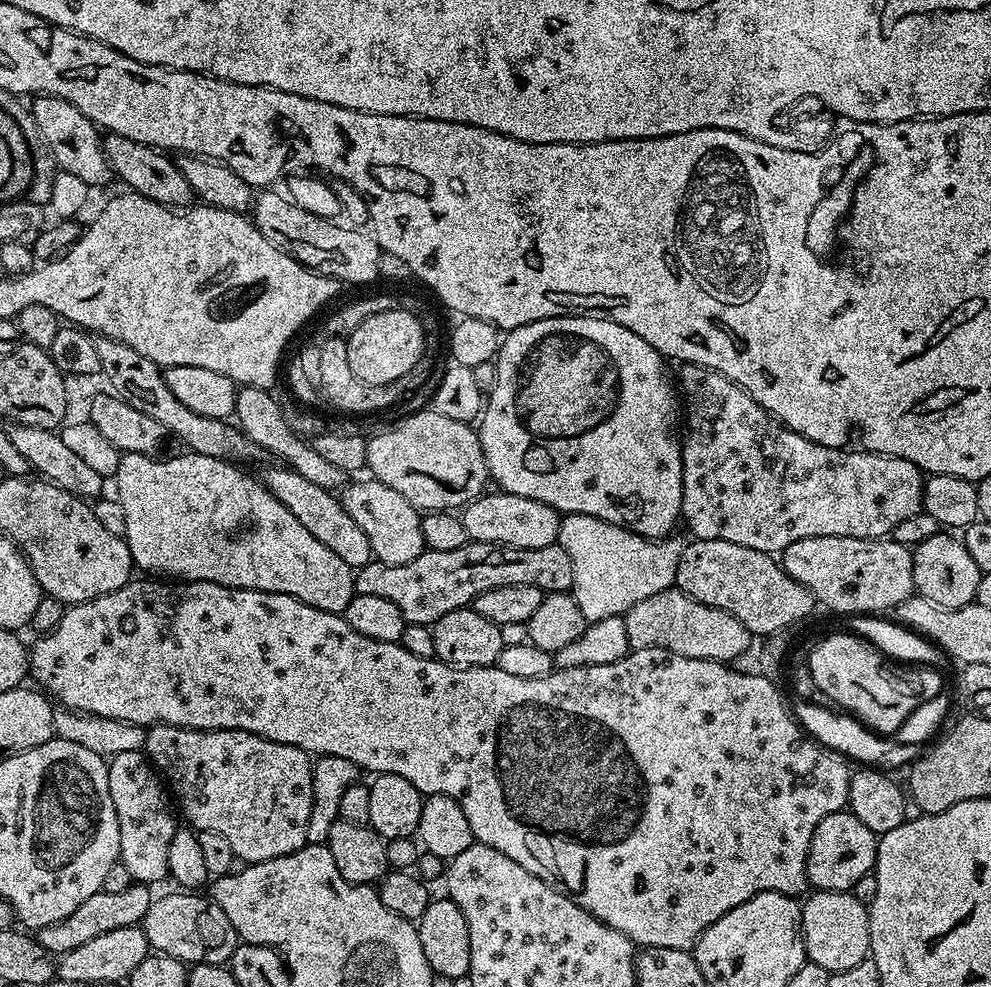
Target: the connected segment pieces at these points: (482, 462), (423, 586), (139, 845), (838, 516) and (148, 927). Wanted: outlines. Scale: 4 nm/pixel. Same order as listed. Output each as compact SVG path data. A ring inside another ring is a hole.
M421 410L403 417L396 424L396 428L388 428L377 436L369 435L367 471L375 479L381 480L390 490L398 490L406 502L425 513L443 512L445 510L460 510L464 505L476 499L485 491L490 477L486 458L482 454L482 446L477 429L471 423L463 424L454 418L445 418L431 410Z
M466 542L456 550L426 550L414 562L406 562L402 566L384 564L381 560L373 559L371 564L362 566L354 576L355 595L374 594L378 598L386 598L402 610L405 621L410 624L436 623L438 618L450 614L459 608L471 605L472 600L486 590L494 590L498 586L538 586L547 594L550 592L572 592L572 583L576 580L576 564L572 556L564 548L563 543L557 542L550 546L538 546L538 550L525 548L507 548L501 544L478 544Z
M120 751L111 757L108 762L108 781L111 800L119 818L119 861L126 866L135 883L154 886L156 882L166 880L169 877L166 862L169 844L178 822L175 822L168 804L167 791L147 755L143 751Z
M695 366L681 367L680 384L678 380L678 388L682 393L682 404L688 407L688 433L682 436L682 447L680 453L682 454L682 462L684 463L684 507L682 509L683 523L688 523L692 527L692 536L702 540L721 540L722 542L738 542L738 546L750 546L750 550L758 550L759 552L766 552L769 554L780 554L786 546L790 546L790 542L798 542L802 538L810 538L811 536L863 536L865 538L884 538L891 533L894 526L898 526L898 522L902 518L910 518L910 514L921 511L924 503L924 481L926 479L925 473L919 471L913 464L908 464L906 458L898 458L897 456L877 456L875 454L859 454L860 456L844 456L848 455L845 449L842 448L822 448L818 442L813 440L806 440L802 434L797 432L789 432L783 424L774 422L773 417L767 415L763 408L756 405L750 399L747 392L743 391L737 384L733 384L730 378L721 376L712 368L697 368Z
M172 890L169 896L157 895L150 910L146 910L141 928L147 936L149 947L161 956L178 958L185 965L219 964L231 961L238 943L230 918L204 894L189 894L184 890Z

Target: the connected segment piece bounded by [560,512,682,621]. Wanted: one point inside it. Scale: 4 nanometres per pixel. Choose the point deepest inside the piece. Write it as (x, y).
(623, 568)

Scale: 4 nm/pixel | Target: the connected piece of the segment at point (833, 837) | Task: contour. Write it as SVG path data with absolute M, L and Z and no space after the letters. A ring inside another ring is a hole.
M837 814L822 818L818 830L814 830L812 848L806 862L811 887L829 892L851 890L858 878L869 875L875 869L877 843L878 836L865 823L859 822L856 816Z

